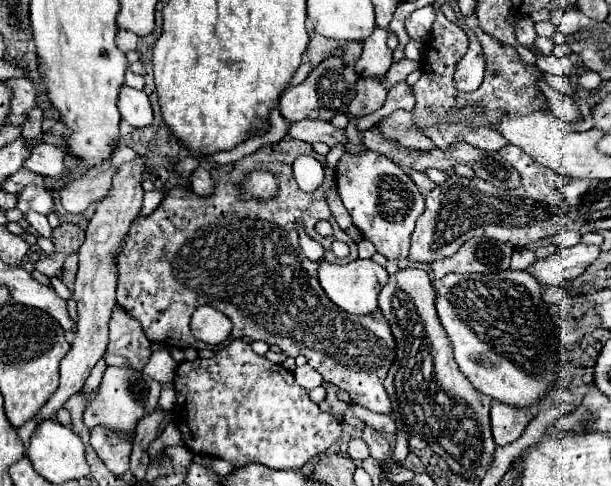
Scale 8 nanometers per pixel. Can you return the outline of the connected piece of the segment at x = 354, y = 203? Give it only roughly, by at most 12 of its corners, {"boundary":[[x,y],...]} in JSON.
{"boundary":[[345,152],[337,188],[387,260],[405,258],[425,200],[393,160]]}

